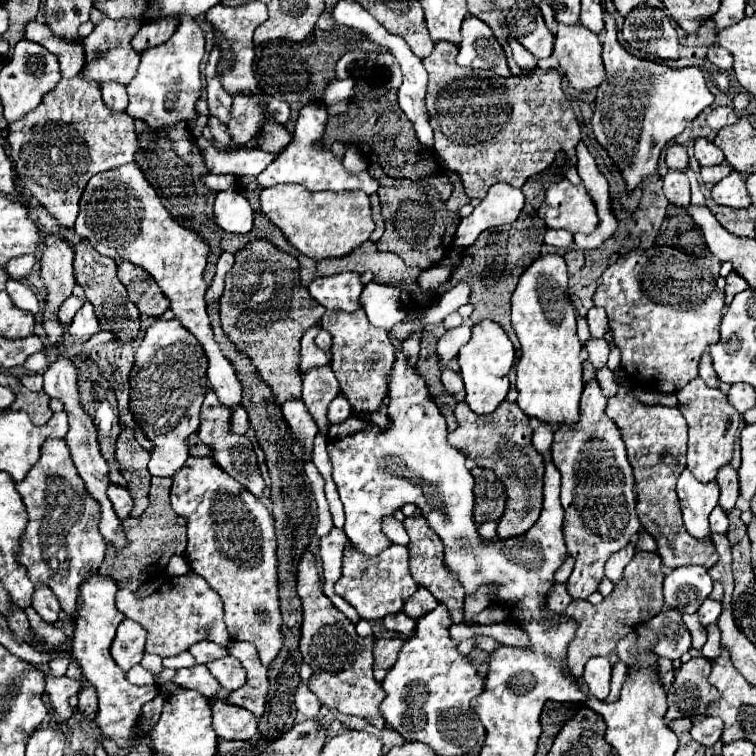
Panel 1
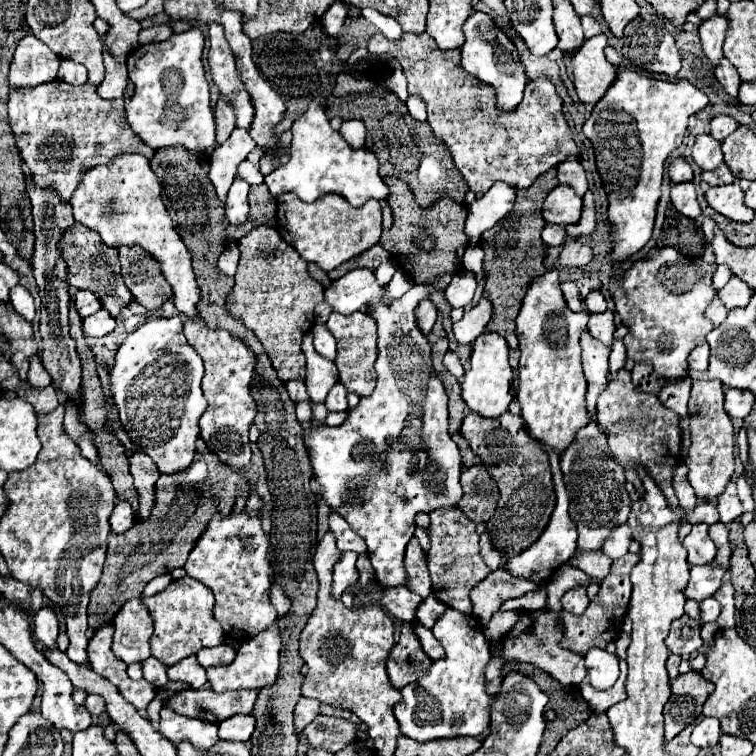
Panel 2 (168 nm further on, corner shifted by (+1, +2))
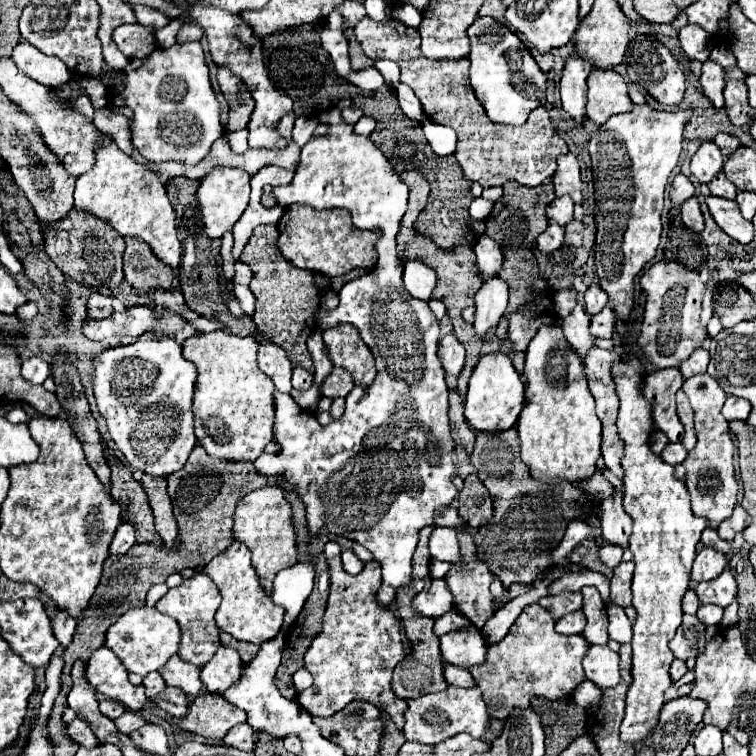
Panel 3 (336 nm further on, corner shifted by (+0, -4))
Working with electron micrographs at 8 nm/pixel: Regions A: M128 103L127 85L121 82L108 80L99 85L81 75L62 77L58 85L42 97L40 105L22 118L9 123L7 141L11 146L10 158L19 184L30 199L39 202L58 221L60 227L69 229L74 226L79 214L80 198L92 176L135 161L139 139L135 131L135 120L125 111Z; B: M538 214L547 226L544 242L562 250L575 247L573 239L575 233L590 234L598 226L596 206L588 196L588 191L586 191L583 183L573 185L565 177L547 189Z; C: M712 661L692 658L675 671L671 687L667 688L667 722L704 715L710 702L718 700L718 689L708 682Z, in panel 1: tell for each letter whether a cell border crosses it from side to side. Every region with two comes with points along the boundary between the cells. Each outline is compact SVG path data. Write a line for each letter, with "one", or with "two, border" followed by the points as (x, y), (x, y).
A: two, border (101, 85), (100, 94), (102, 100), (112, 108), (124, 111)
B: two, border (547, 229), (563, 228), (572, 235)
C: one

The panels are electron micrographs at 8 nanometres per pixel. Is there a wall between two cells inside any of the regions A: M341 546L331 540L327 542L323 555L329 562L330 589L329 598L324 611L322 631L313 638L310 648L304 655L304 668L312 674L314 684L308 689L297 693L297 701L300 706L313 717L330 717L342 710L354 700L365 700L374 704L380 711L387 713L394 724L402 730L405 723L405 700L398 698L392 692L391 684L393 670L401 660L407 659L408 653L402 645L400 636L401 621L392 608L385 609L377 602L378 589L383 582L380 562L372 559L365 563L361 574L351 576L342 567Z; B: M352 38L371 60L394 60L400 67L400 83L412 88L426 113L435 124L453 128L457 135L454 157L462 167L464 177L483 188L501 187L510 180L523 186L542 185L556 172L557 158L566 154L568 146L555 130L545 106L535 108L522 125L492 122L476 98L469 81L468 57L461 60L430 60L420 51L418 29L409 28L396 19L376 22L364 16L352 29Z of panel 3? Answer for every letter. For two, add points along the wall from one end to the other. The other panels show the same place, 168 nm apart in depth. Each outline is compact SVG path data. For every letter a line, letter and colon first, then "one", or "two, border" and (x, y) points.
A: one
B: one

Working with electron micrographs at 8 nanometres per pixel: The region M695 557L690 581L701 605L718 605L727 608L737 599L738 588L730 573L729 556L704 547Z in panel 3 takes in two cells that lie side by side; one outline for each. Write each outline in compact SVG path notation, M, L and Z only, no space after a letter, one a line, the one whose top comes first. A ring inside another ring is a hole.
M704 547L695 557L690 581L692 586L697 583L714 580L719 574L723 574L724 570L729 567L729 556L714 549Z
M729 568L718 578L697 583L694 587L701 605L718 605L725 609L738 595L737 583Z

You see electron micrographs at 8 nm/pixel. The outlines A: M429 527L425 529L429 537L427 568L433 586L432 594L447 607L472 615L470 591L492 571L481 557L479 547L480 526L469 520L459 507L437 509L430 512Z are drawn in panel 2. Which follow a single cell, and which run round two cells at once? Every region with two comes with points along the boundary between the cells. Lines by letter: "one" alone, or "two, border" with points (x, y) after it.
A: one

